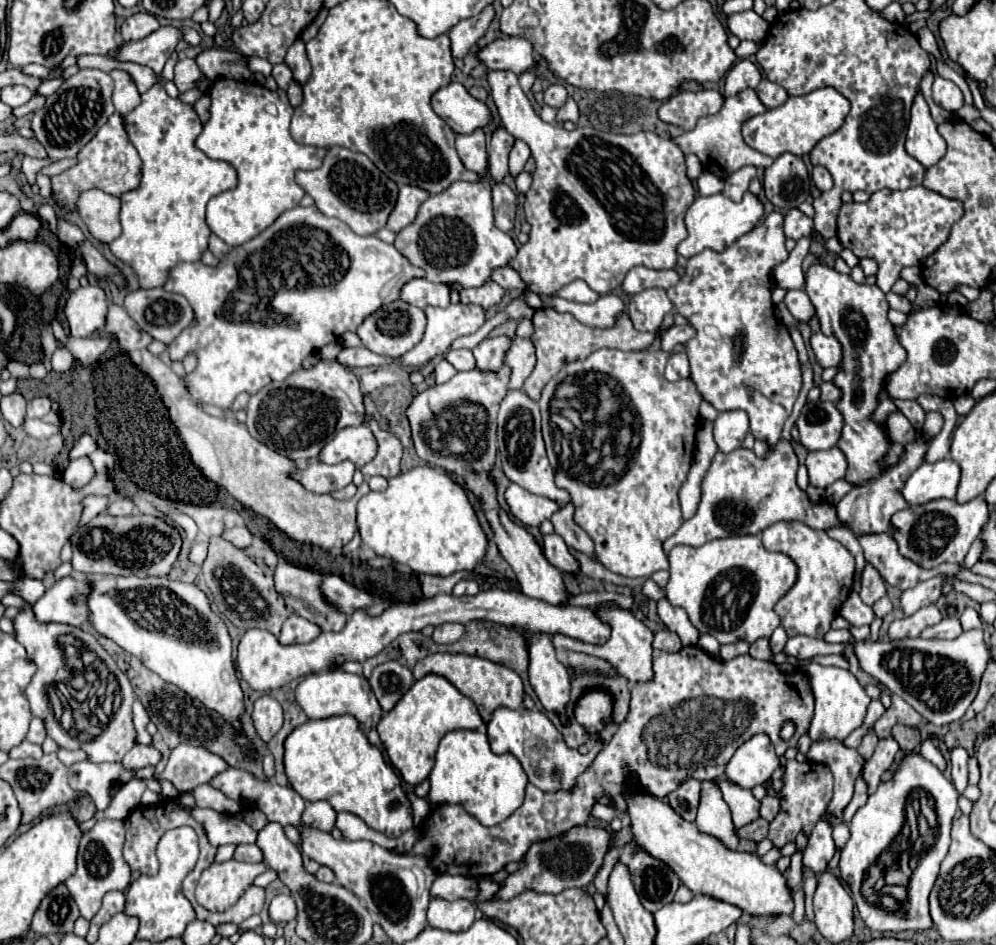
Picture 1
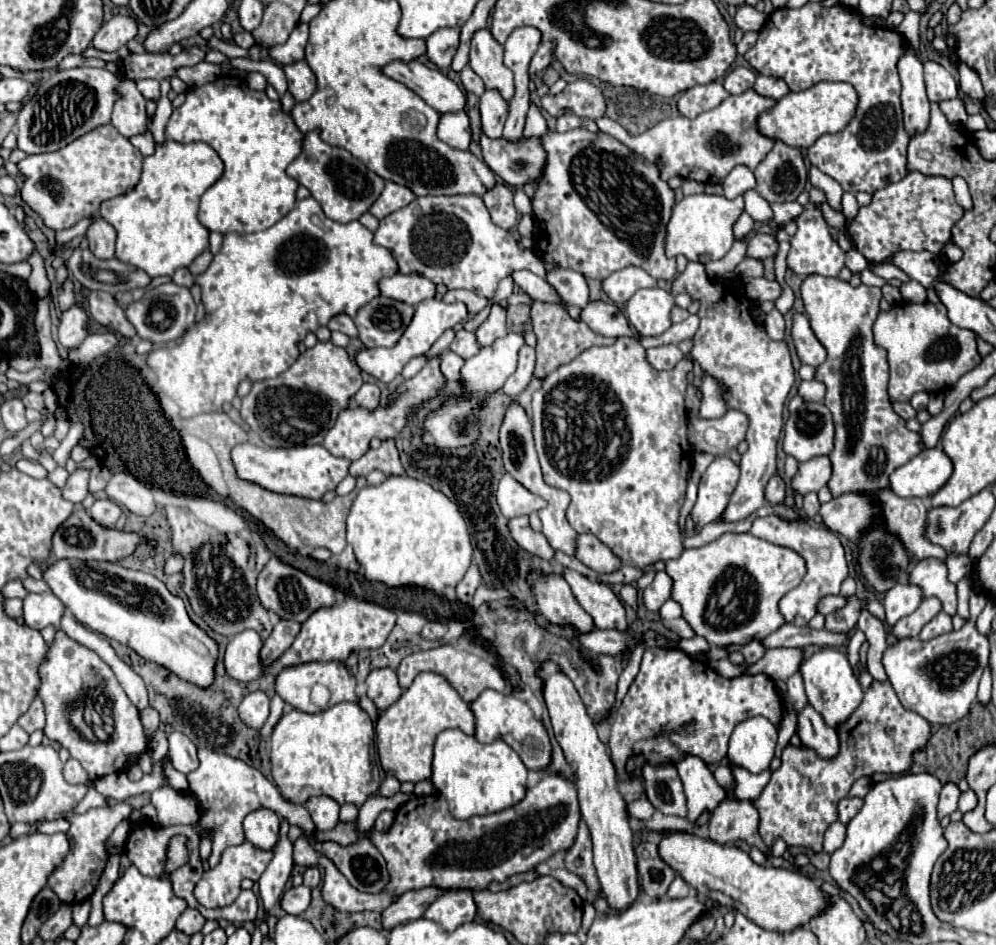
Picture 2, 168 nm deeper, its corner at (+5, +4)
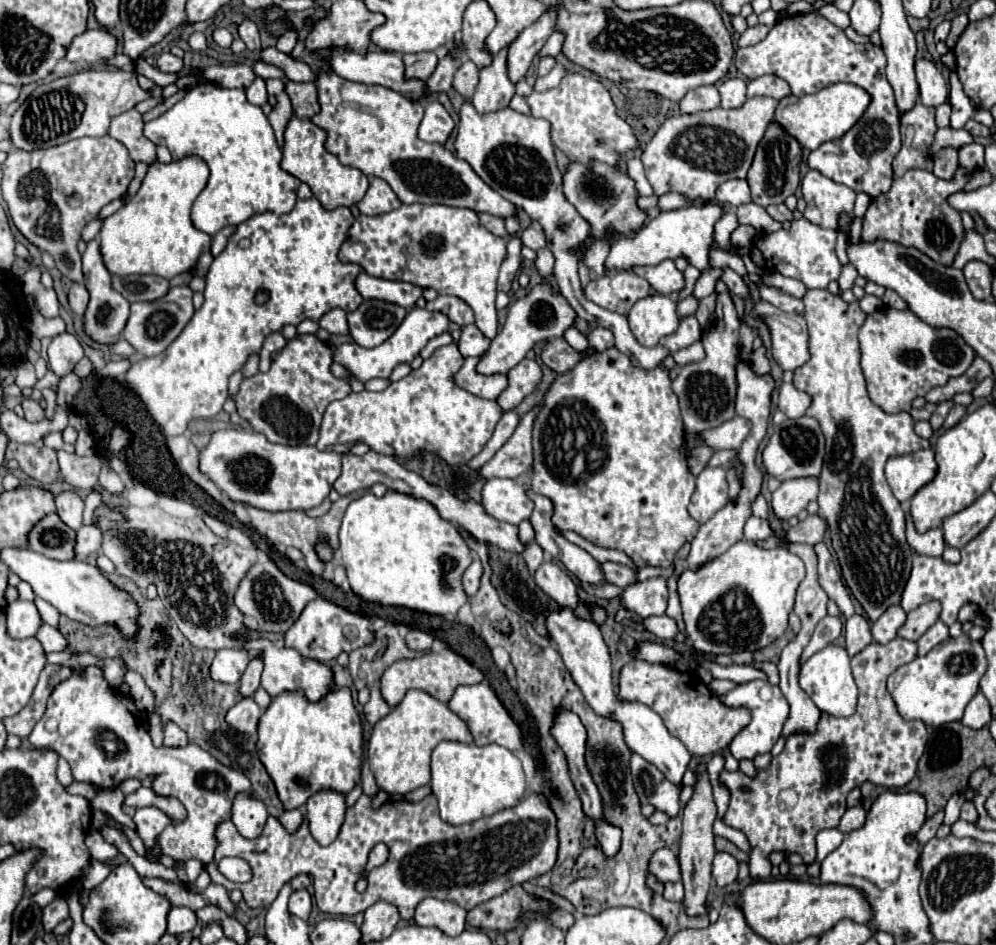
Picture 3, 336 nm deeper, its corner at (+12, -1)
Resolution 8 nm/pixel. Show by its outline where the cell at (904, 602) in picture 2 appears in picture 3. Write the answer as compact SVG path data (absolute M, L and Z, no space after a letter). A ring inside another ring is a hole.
M892 604L884 616L880 616L876 622L872 622L872 636L876 642L886 644L896 636L896 630L904 624L906 612L900 608L900 604Z

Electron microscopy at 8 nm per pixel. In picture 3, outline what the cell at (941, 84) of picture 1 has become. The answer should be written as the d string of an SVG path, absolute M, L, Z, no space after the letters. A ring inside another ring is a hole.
M916 60L916 80L920 84L920 102L924 106L936 108L948 100L948 84L934 62Z

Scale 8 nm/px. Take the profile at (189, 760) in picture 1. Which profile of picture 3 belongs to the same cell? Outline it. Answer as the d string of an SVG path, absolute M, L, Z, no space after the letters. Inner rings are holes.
M172 722L164 726L164 746L166 748L182 748L186 744L188 744L188 740L186 740L186 732L184 730L180 730Z

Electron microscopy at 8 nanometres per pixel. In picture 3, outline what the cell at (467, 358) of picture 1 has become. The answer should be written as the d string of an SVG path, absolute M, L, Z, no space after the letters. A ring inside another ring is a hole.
M474 324L462 328L460 340L458 340L458 348L460 348L460 354L464 358L468 358L468 356L482 356L488 346L490 346L490 340L484 338Z

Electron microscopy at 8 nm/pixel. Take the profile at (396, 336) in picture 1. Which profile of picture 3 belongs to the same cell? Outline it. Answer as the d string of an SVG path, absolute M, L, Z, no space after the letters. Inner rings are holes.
M364 300L358 310L348 314L350 336L362 348L376 348L396 332L404 316L406 310L402 306L384 300Z

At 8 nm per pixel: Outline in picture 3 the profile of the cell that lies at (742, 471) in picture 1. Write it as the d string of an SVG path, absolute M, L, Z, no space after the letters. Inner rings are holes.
M706 466L698 478L696 478L696 490L692 494L692 502L688 506L690 516L704 524L710 520L724 504L728 502L728 482L726 482L726 470L710 468Z

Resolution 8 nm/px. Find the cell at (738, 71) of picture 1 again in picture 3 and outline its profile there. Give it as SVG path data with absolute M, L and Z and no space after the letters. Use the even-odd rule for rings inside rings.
M728 78L718 84L722 108L738 108L746 102L746 82L742 78Z

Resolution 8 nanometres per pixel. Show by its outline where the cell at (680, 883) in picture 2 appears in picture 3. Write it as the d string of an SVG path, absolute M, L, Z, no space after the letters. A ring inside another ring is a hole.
M668 882L664 888L664 898L670 902L682 902L684 898L684 888L680 882Z

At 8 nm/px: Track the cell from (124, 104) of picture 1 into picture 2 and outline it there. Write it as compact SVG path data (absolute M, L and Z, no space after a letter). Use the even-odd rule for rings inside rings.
M123 81L119 87L119 99L113 109L113 127L127 139L133 135L147 133L147 111L145 97L135 87L135 81Z

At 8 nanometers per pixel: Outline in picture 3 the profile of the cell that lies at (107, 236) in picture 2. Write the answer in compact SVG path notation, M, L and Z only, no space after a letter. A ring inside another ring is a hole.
M98 240L88 242L88 248L82 254L82 270L84 270L84 278L86 278L84 286L90 290L90 304L88 304L86 318L84 318L84 330L94 340L98 340L102 344L112 344L120 338L120 332L126 326L126 320L128 320L128 314L130 314L130 310L128 310L130 302L126 298L122 298L122 294L116 294L110 288L110 272L104 266Z

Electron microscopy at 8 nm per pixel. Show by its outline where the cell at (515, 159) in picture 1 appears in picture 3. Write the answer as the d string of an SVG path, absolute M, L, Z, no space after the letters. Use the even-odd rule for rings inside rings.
M554 10L546 12L532 26L522 30L516 36L516 40L508 46L508 78L512 80L512 84L522 80L524 74L528 72L534 56L540 52L548 36L554 32L554 20L556 20Z

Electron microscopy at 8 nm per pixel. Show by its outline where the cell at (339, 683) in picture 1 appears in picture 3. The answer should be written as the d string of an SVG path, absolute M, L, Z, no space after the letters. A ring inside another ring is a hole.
M256 632L248 634L248 640L246 640L244 648L246 650L260 650L258 656L264 660L264 672L262 672L262 684L260 686L272 698L280 696L282 692L298 692L298 690L302 690L310 702L320 702L334 688L334 672L332 672L332 668L328 668L322 662L302 658L292 648L276 648L272 642L268 642L266 638L260 638Z

